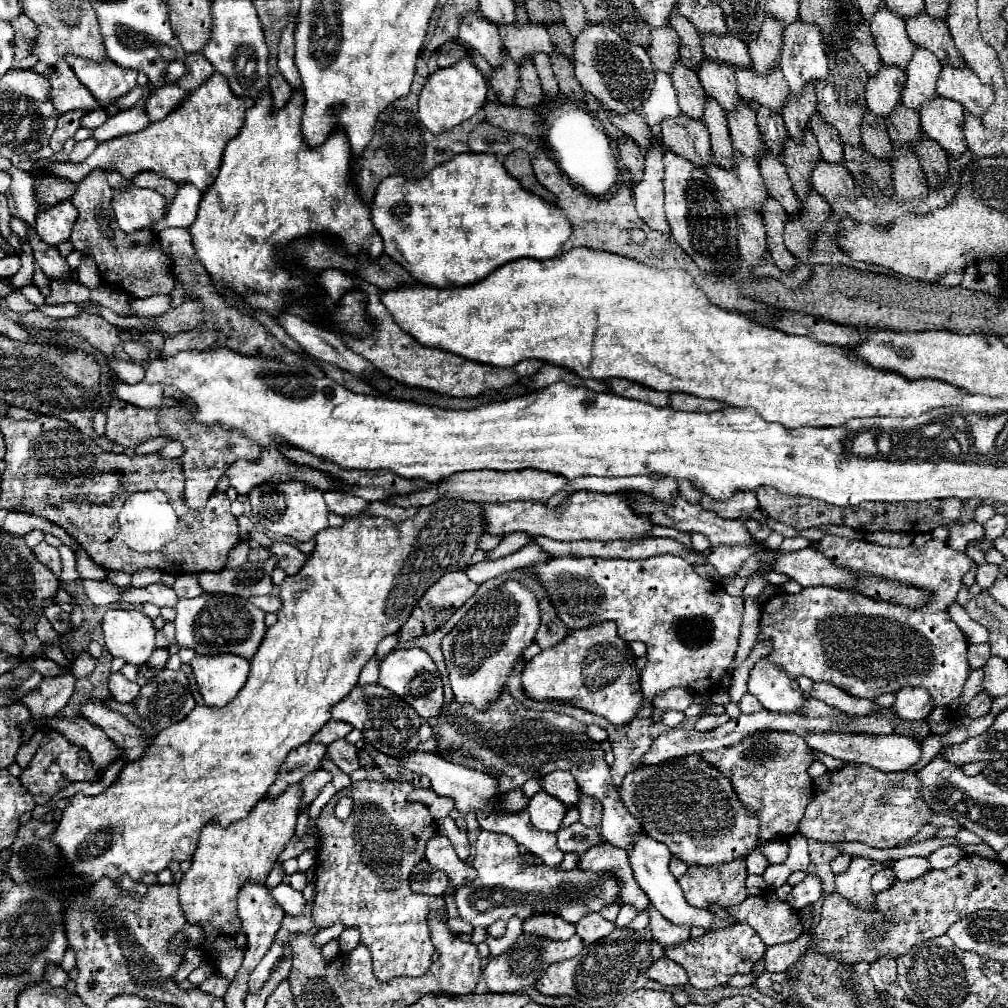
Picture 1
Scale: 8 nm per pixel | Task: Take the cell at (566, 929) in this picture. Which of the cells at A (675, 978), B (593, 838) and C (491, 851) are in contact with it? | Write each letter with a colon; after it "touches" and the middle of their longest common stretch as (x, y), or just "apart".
A: apart
B: apart
C: touches (551, 912)

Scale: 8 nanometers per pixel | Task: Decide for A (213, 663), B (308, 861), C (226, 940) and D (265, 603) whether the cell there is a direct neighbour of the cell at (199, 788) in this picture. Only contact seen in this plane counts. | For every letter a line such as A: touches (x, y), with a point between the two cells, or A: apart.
A: touches (236, 694)
B: apart
C: touches (221, 825)
D: touches (281, 605)

